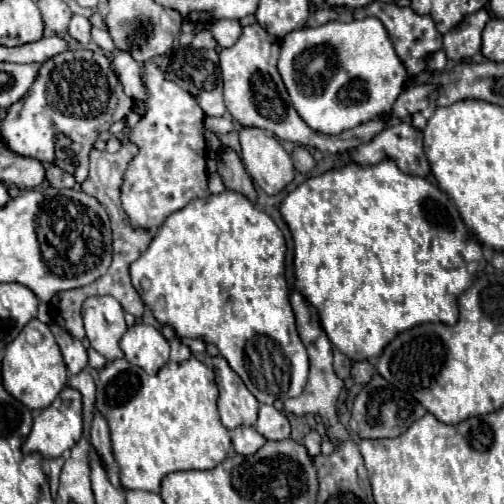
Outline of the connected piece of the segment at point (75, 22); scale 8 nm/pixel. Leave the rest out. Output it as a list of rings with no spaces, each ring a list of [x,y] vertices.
[[[72,16],[68,34],[70,34],[74,40],[78,40],[80,44],[88,44],[88,42],[90,42],[90,28],[92,28],[92,26],[90,26],[88,18],[84,18],[84,16]]]

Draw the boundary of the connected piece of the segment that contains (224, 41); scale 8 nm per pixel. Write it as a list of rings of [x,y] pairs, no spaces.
[[[216,20],[212,24],[212,34],[222,48],[230,48],[242,34],[242,26],[238,20]]]

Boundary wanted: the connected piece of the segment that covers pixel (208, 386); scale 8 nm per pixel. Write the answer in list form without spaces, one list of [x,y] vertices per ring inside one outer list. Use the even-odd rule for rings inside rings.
[[[194,356],[184,362],[168,362],[160,374],[146,374],[142,368],[132,366],[128,360],[118,358],[106,362],[100,370],[96,384],[96,410],[104,416],[110,428],[112,452],[120,468],[120,486],[126,490],[160,492],[160,482],[166,474],[178,470],[210,470],[218,466],[232,452],[228,430],[222,426],[218,410],[218,388],[214,372]]]

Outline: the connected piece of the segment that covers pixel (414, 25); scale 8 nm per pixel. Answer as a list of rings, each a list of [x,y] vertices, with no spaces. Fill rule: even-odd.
[[[374,2],[374,4],[368,4],[368,6],[358,8],[354,12],[356,20],[366,18],[366,16],[374,16],[374,18],[378,18],[386,26],[386,30],[388,30],[388,34],[390,34],[390,38],[394,42],[396,54],[402,60],[402,64],[404,64],[404,68],[406,68],[406,72],[410,76],[418,76],[420,72],[424,72],[426,70],[426,58],[432,52],[442,48],[442,34],[434,28],[434,22],[430,20],[430,16],[420,16],[412,8],[400,8],[396,4]]]

